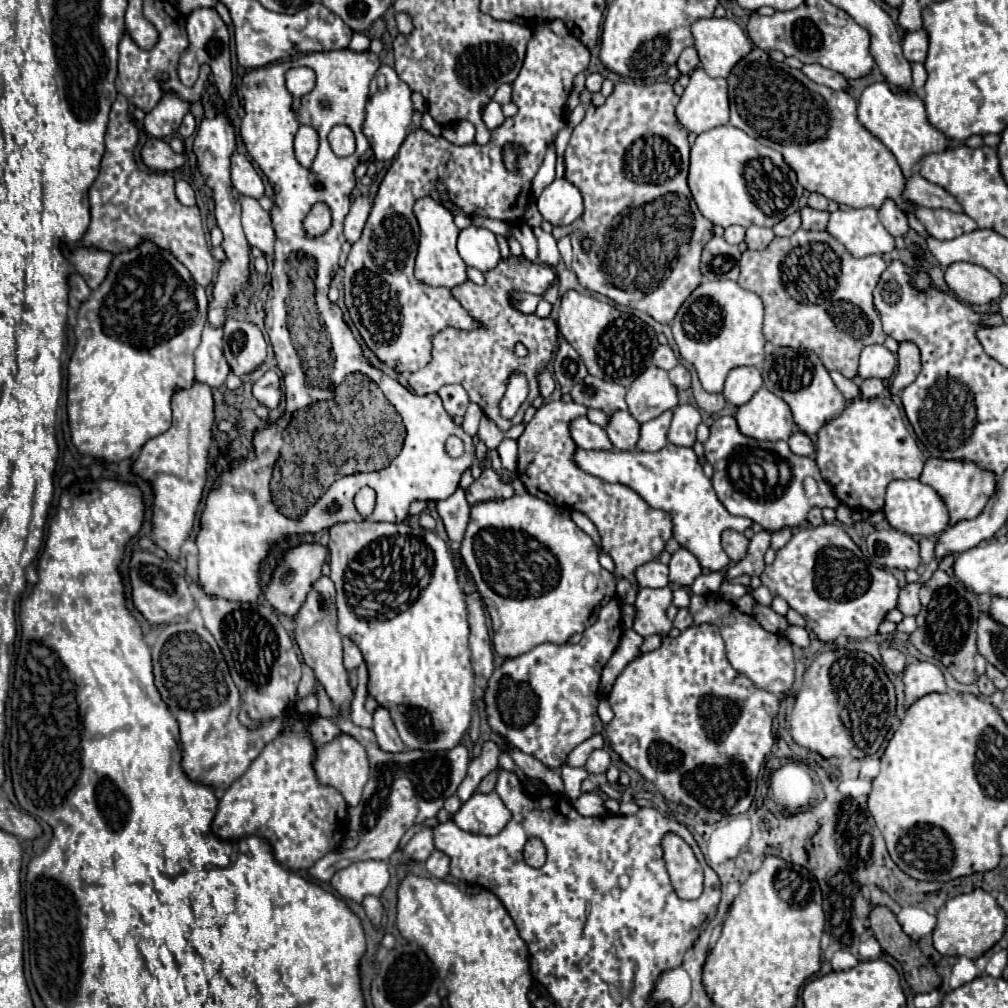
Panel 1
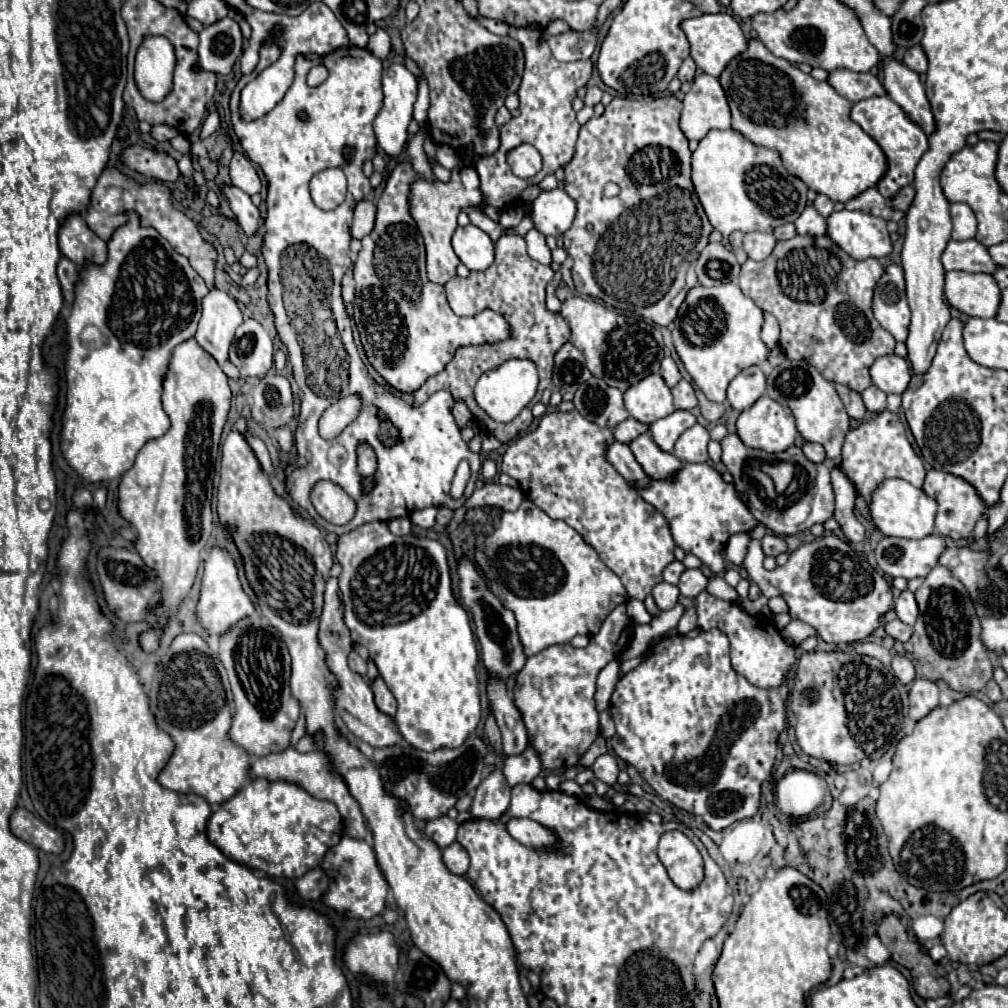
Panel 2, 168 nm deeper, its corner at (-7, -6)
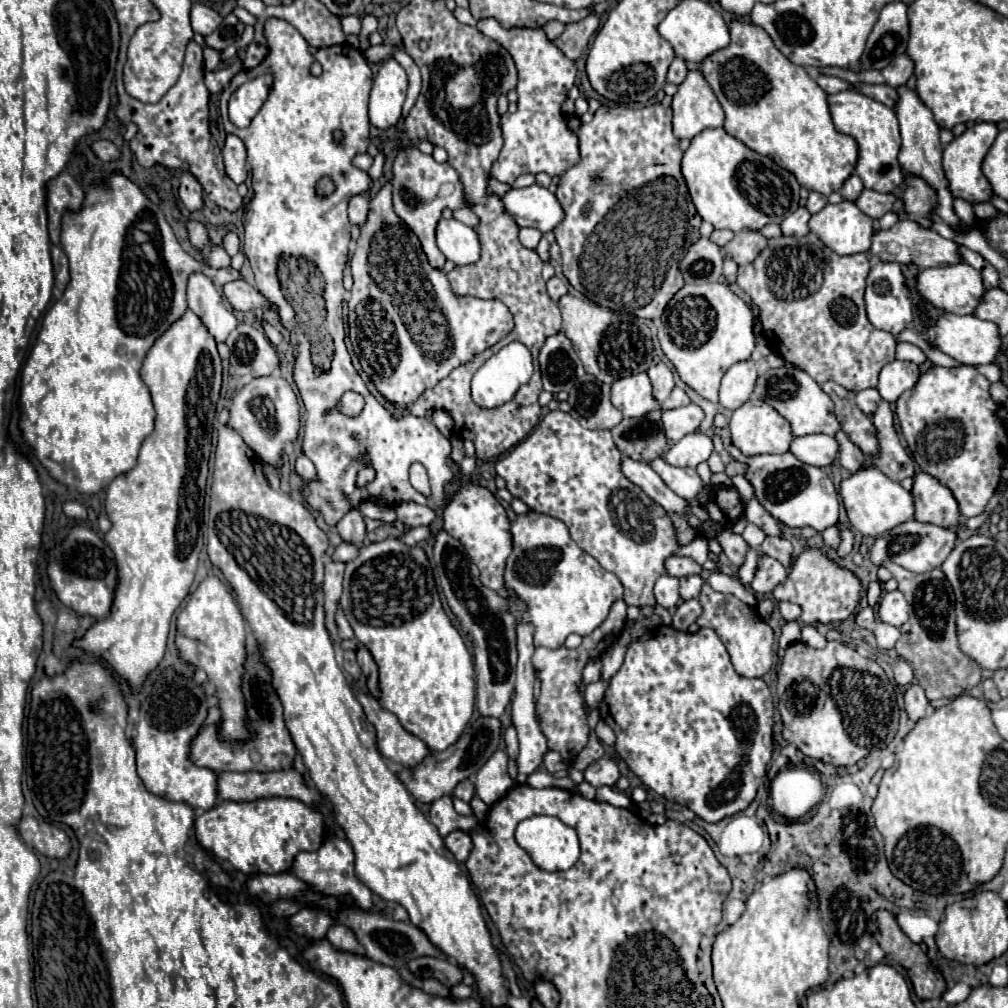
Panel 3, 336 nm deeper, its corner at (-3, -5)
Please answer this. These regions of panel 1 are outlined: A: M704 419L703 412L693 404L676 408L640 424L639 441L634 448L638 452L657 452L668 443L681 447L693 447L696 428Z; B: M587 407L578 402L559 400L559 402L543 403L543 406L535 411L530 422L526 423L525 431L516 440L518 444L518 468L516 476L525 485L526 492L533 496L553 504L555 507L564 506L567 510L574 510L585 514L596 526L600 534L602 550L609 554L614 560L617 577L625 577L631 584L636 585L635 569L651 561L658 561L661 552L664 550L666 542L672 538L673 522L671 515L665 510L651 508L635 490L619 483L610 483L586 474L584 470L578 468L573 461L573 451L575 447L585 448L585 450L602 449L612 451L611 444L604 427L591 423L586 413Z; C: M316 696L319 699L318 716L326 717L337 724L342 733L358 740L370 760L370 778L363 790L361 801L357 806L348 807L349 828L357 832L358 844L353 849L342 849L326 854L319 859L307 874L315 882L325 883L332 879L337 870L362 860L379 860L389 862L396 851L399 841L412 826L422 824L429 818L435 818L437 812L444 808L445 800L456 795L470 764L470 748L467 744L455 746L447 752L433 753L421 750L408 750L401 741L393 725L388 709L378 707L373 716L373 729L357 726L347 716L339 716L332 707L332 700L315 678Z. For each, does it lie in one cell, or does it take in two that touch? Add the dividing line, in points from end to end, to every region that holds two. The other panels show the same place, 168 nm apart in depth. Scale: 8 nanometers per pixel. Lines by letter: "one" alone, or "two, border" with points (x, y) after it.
A: two, border (673, 411), (666, 434), (668, 442)
B: two, border (585, 415), (577, 416), (568, 425), (568, 431), (576, 446)
C: two, border (373, 729), (376, 743), (384, 751), (399, 752), (406, 750)

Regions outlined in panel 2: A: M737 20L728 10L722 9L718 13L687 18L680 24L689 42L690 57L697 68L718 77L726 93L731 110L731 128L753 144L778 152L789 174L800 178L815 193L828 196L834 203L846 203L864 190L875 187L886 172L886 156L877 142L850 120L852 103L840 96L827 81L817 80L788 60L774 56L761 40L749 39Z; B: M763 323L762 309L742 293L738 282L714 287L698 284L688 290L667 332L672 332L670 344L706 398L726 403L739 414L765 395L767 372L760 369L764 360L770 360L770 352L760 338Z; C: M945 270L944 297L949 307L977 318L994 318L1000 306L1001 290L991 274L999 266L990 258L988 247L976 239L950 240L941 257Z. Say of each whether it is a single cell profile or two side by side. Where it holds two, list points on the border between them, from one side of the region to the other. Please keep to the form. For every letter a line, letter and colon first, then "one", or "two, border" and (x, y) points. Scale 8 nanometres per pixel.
A: two, border (748, 38), (747, 48), (738, 53), (721, 70), (718, 77)
B: two, border (761, 366), (758, 364), (749, 365), (729, 382), (726, 387), (726, 402)
C: two, border (945, 271), (981, 271), (990, 274)

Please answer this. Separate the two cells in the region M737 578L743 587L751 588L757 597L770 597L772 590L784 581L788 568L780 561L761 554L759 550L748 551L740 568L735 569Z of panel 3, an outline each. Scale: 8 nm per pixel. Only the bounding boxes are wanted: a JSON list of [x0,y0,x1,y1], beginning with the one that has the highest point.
[[735,550,761,588],[749,554,788,597]]

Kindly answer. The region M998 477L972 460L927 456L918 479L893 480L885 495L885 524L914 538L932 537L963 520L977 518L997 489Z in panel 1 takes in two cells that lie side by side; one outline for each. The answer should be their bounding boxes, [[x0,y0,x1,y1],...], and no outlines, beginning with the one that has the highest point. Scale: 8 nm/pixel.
[[918,456,998,527],[885,479,949,538]]

